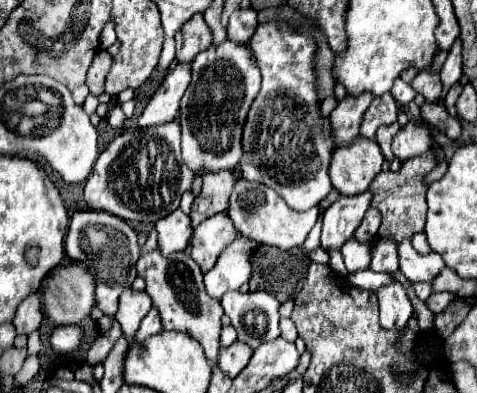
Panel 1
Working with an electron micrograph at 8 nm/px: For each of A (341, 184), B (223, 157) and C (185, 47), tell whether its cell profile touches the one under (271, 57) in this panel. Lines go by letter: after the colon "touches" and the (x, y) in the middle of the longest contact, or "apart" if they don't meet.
A: touches (328, 170)
B: touches (248, 112)
C: apart

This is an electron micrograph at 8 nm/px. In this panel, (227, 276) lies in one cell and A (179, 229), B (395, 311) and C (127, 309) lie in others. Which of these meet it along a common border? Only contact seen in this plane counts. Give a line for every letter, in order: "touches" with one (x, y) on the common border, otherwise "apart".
A: apart
B: apart
C: apart

